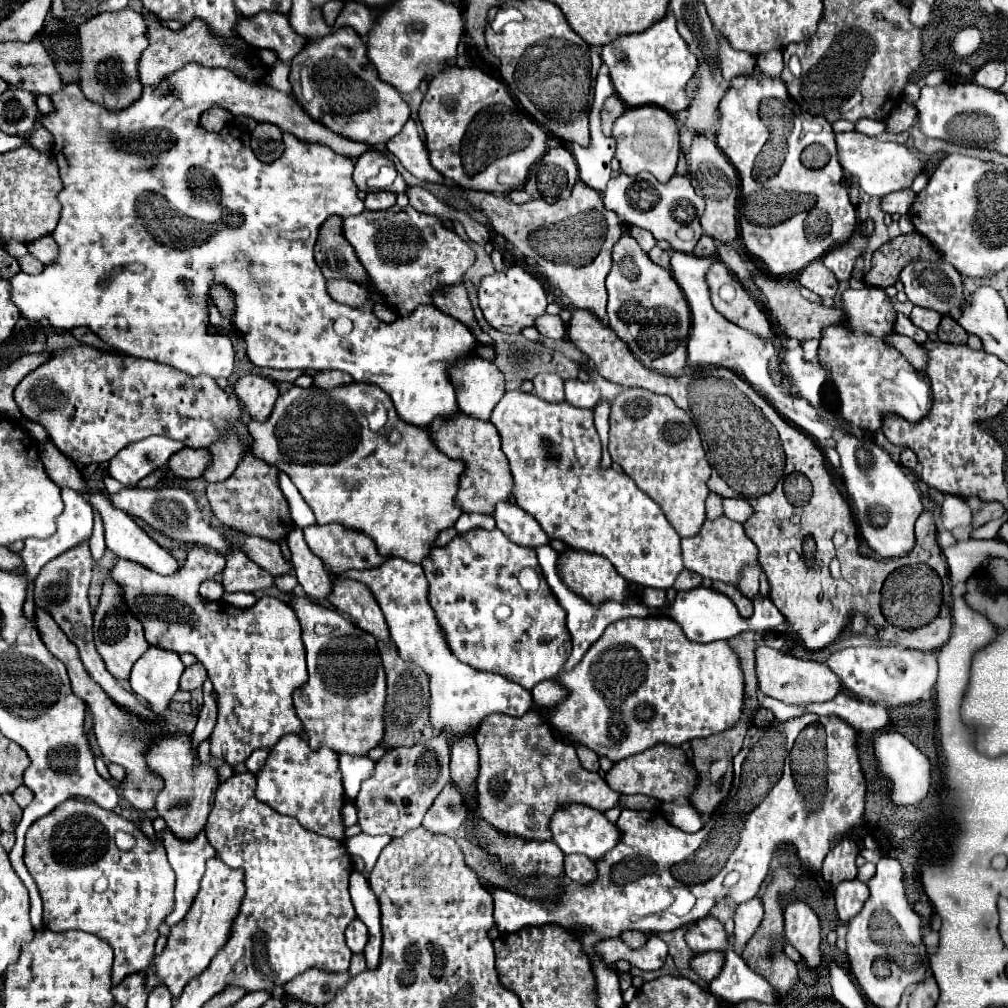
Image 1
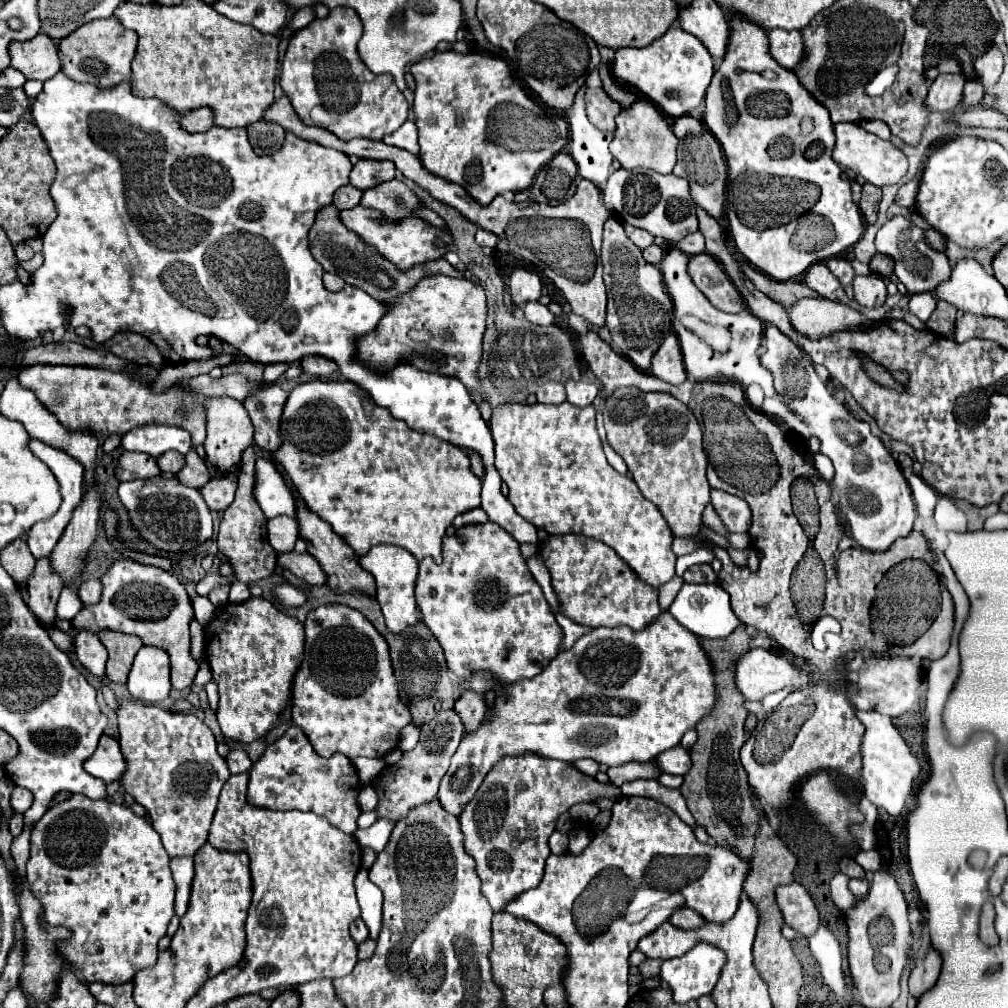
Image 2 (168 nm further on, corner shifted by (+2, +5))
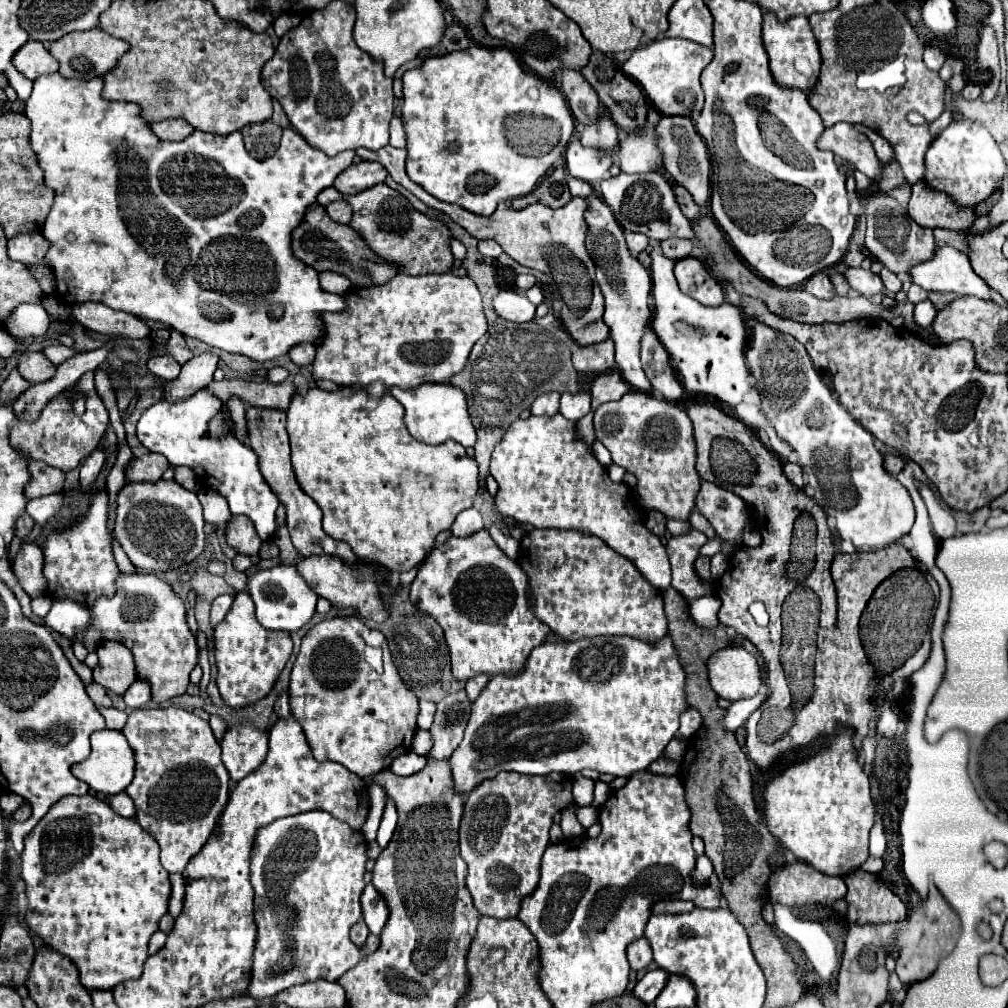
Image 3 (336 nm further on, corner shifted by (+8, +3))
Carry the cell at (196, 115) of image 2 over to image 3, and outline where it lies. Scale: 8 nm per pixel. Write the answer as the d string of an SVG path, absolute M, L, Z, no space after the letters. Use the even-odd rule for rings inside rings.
M177 118L177 120L165 120L165 122L155 122L153 132L163 138L163 140L185 140L195 128L189 126L189 122Z

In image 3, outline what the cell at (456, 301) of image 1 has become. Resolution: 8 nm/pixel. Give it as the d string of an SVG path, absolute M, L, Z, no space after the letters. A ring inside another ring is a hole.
M313 204L307 208L303 222L293 230L291 246L293 246L293 254L307 266L313 266L317 272L329 270L347 276L355 288L381 286L403 270L399 264L379 258L369 246L365 246L361 234L357 234L351 226L333 222L321 204Z

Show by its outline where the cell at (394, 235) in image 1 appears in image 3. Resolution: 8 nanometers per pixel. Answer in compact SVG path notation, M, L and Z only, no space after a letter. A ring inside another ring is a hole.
M333 202L325 210L327 210L329 218L335 220L335 222L339 222L339 224L349 224L351 222L353 210L351 210L351 206L347 202Z

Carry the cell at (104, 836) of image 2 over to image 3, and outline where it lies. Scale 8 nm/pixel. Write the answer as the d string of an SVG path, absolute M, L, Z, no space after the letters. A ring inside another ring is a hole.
M91 794L85 796L65 796L61 798L61 802L53 804L51 810L45 814L45 818L41 818L37 822L37 826L27 834L25 838L25 850L21 854L21 878L27 884L27 900L29 900L29 912L25 914L25 920L29 924L29 928L53 950L57 950L59 954L67 956L79 970L79 980L85 988L89 990L111 990L113 986L117 986L119 982L131 980L131 978L139 978L143 972L143 964L149 958L147 946L151 936L159 930L159 918L167 912L167 902L171 896L171 884L169 884L169 872L163 870L161 862L159 862L159 850L157 850L157 840L145 832L139 822L135 818L125 818L119 816L109 802L103 802Z

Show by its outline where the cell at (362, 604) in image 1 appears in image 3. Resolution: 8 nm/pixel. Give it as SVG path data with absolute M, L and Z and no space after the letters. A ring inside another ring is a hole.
M247 408L247 434L249 434L249 446L259 458L259 470L265 476L271 490L277 494L279 502L287 510L287 528L293 540L295 550L301 556L309 554L327 554L341 558L347 566L355 566L357 556L351 552L347 542L335 540L321 528L321 510L319 506L299 488L291 462L289 462L289 438L285 430L285 412L273 410L273 408Z

